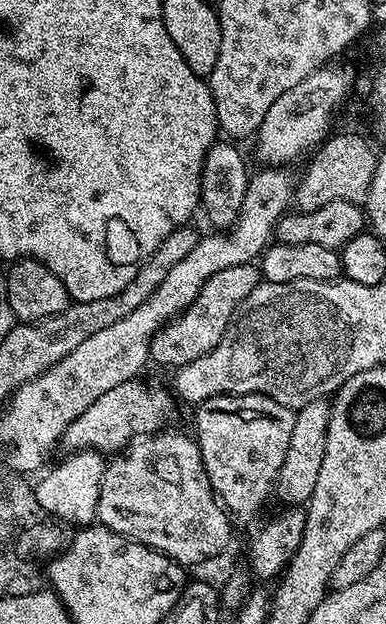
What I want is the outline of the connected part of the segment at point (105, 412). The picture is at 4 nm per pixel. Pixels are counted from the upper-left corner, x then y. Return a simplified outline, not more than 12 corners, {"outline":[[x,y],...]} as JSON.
{"outline":[[143,379],[105,391],[62,448],[122,453],[158,433],[172,394]]}

